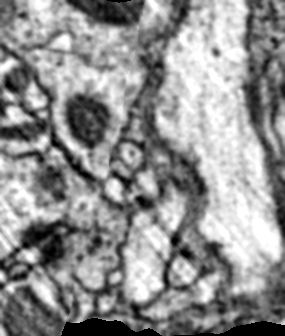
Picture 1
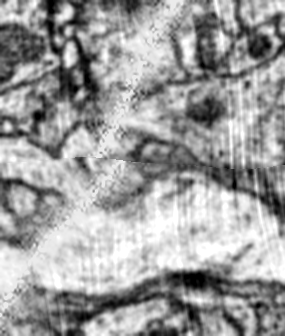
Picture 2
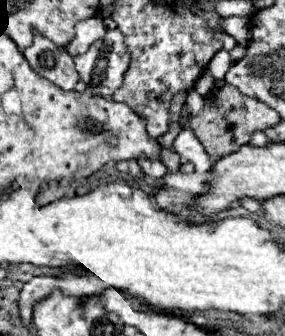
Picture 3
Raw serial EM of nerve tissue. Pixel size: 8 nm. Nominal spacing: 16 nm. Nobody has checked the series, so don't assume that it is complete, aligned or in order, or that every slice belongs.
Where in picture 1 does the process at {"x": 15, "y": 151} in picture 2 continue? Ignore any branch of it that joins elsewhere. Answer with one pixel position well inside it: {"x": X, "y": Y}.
{"x": 152, "y": 229}

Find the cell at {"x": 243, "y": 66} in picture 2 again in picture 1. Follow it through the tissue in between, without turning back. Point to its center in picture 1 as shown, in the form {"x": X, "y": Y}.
{"x": 17, "y": 83}

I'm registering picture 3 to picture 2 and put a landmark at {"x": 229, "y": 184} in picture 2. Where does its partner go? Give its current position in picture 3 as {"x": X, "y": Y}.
{"x": 80, "y": 193}

